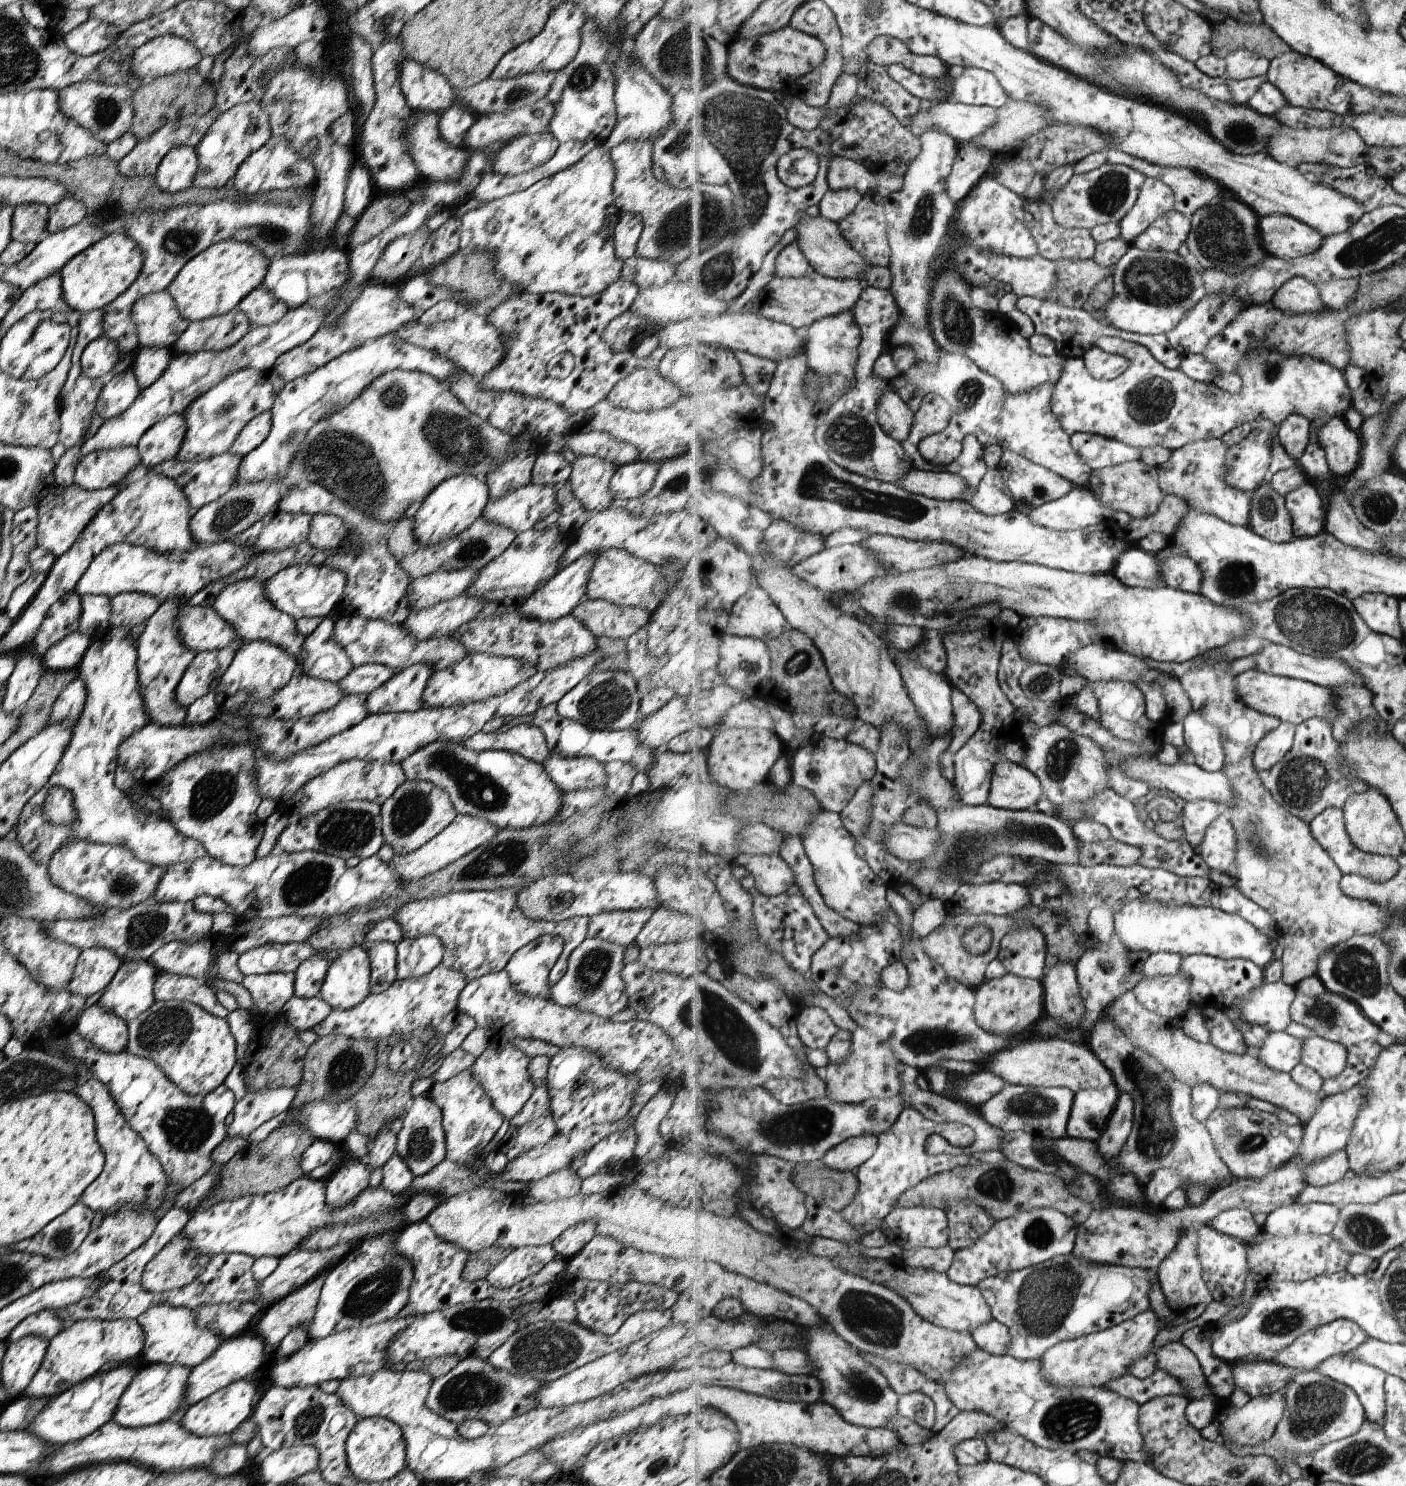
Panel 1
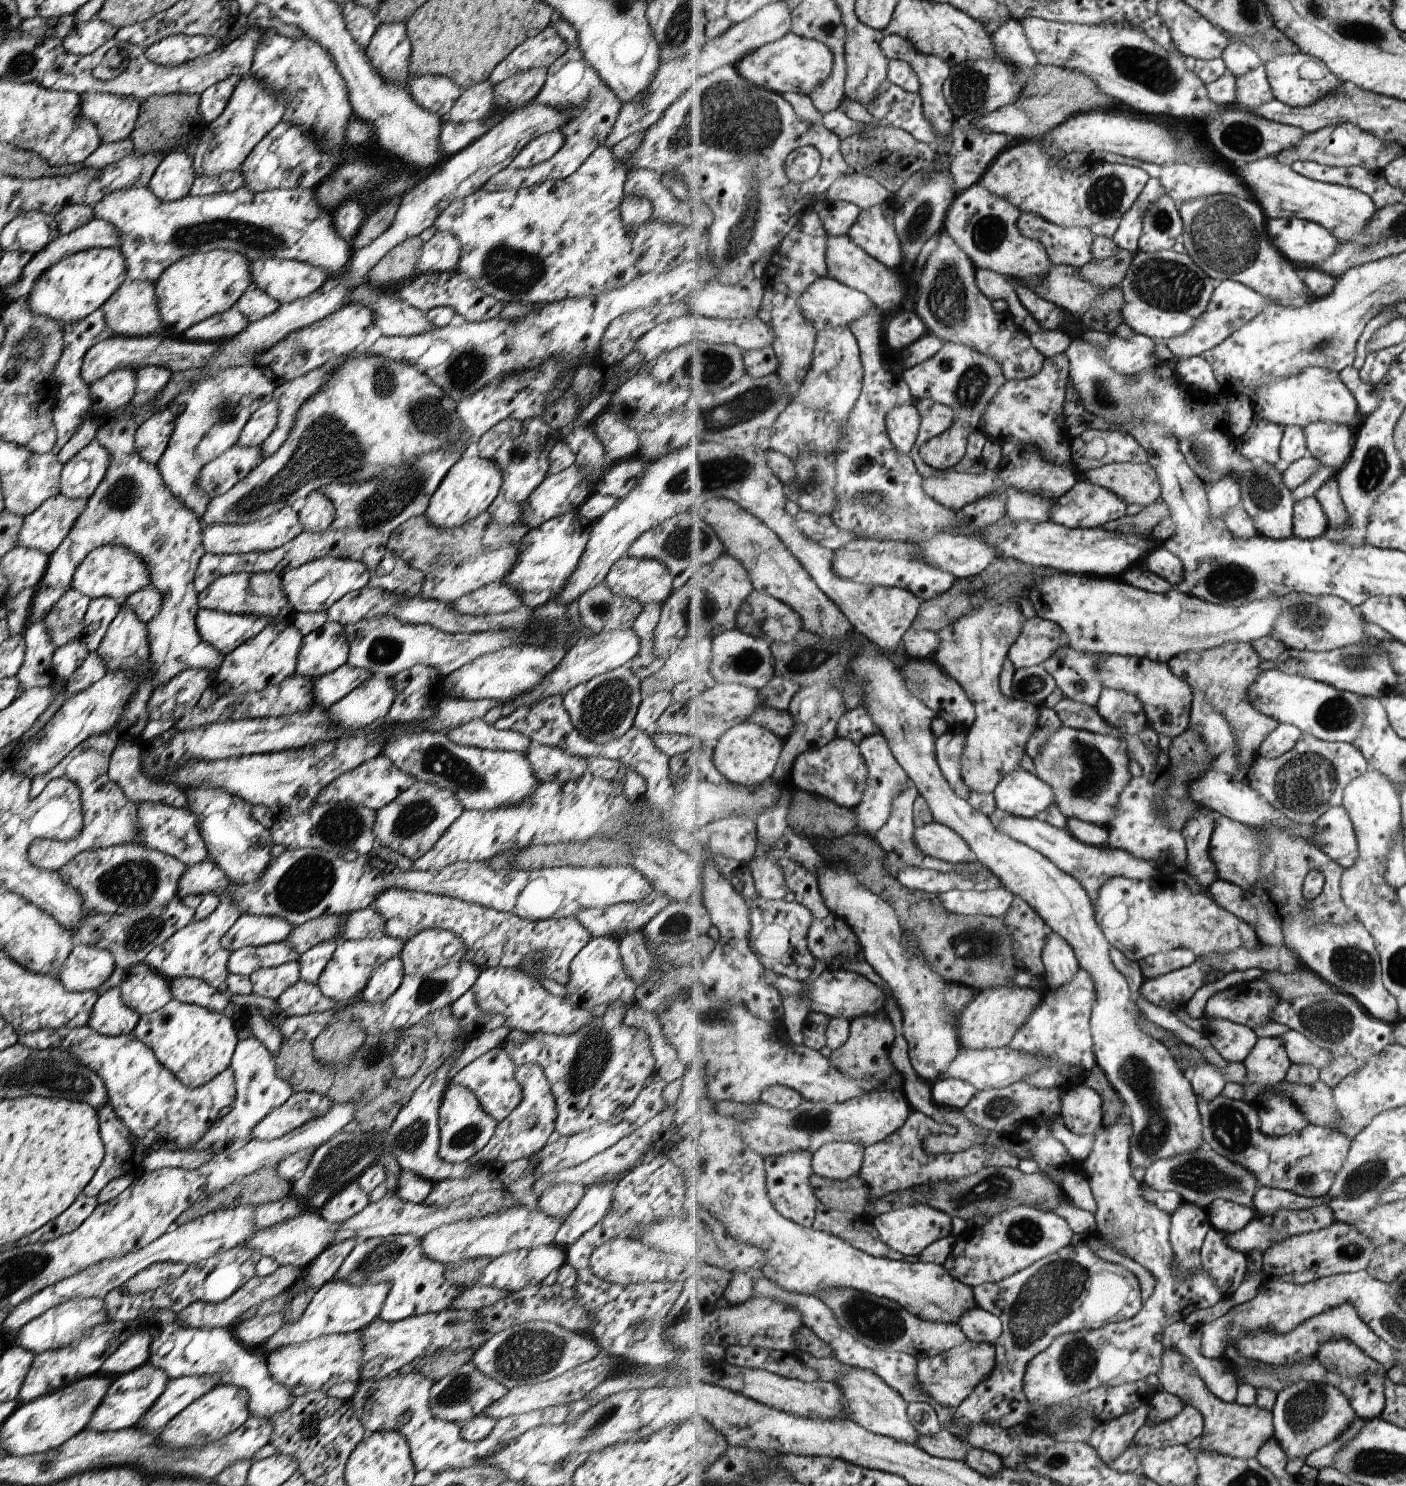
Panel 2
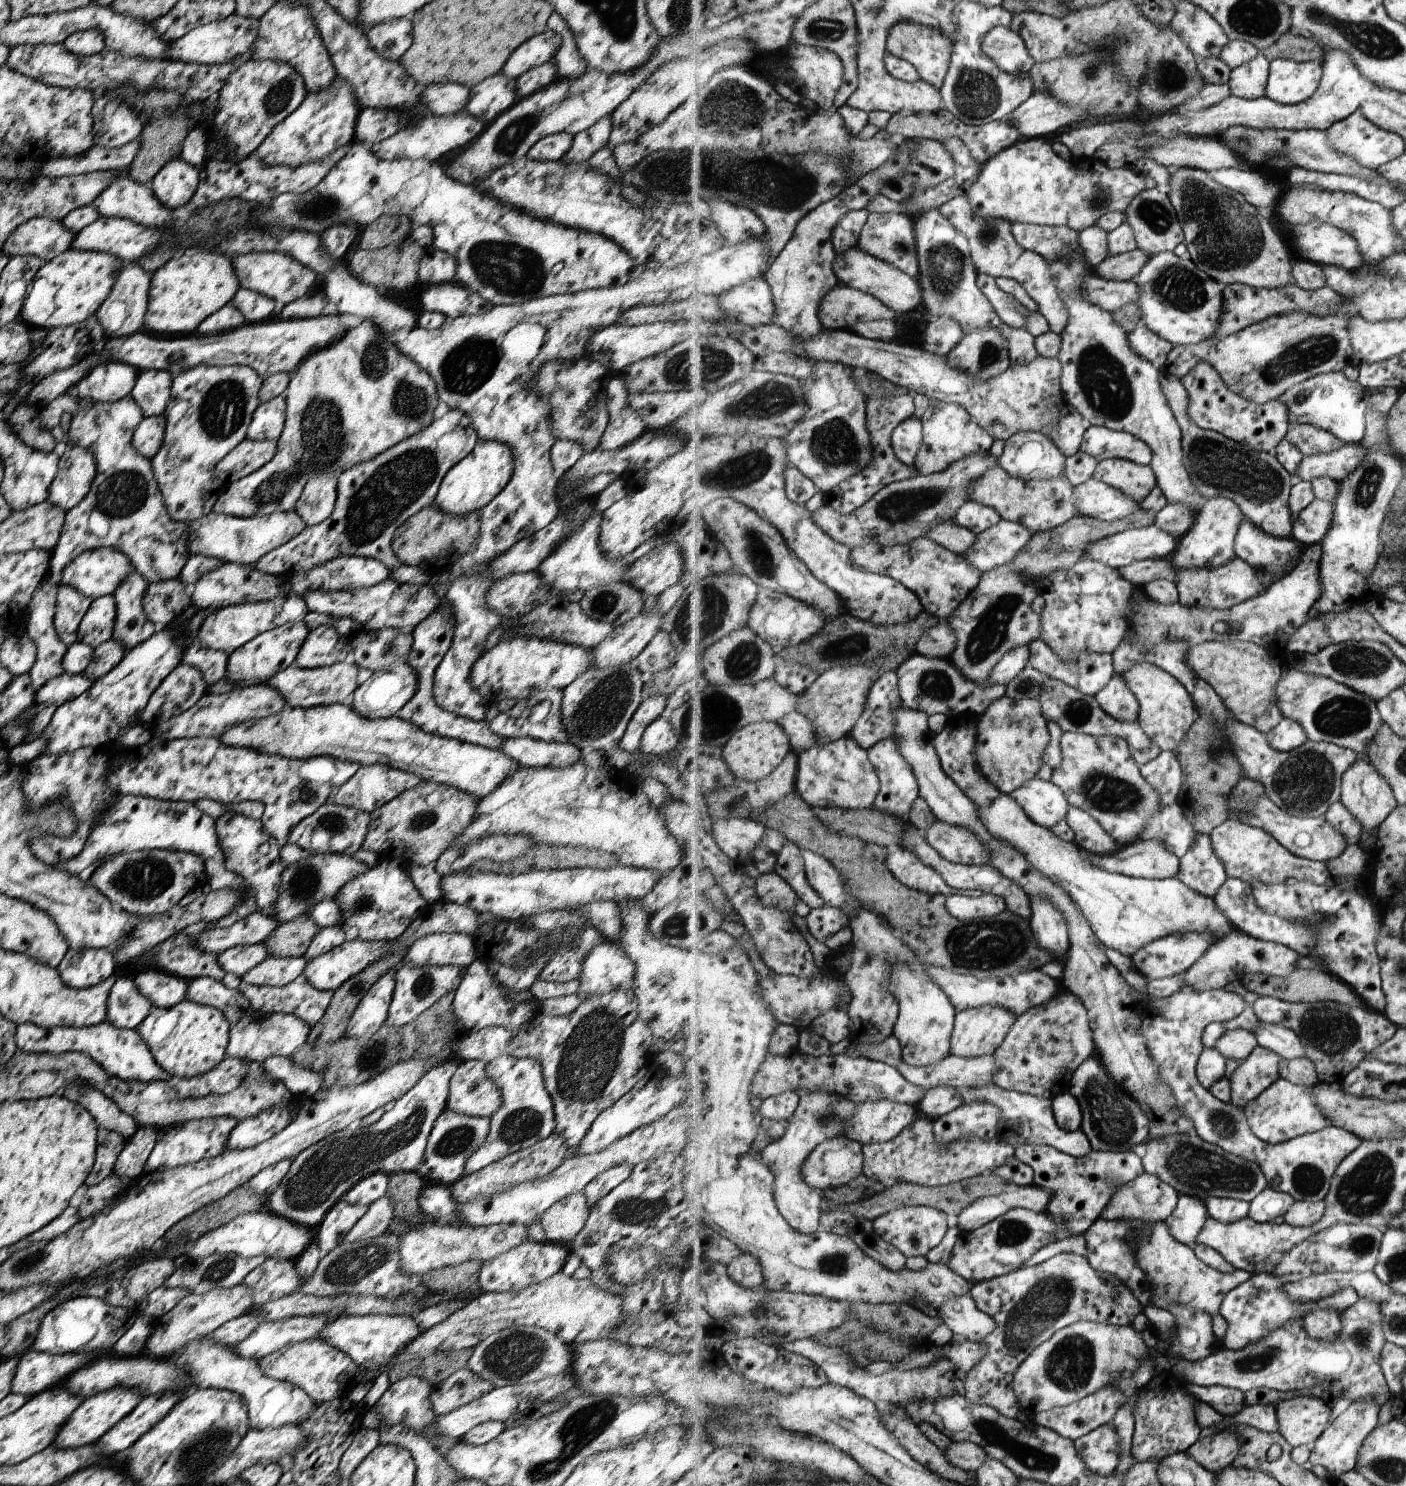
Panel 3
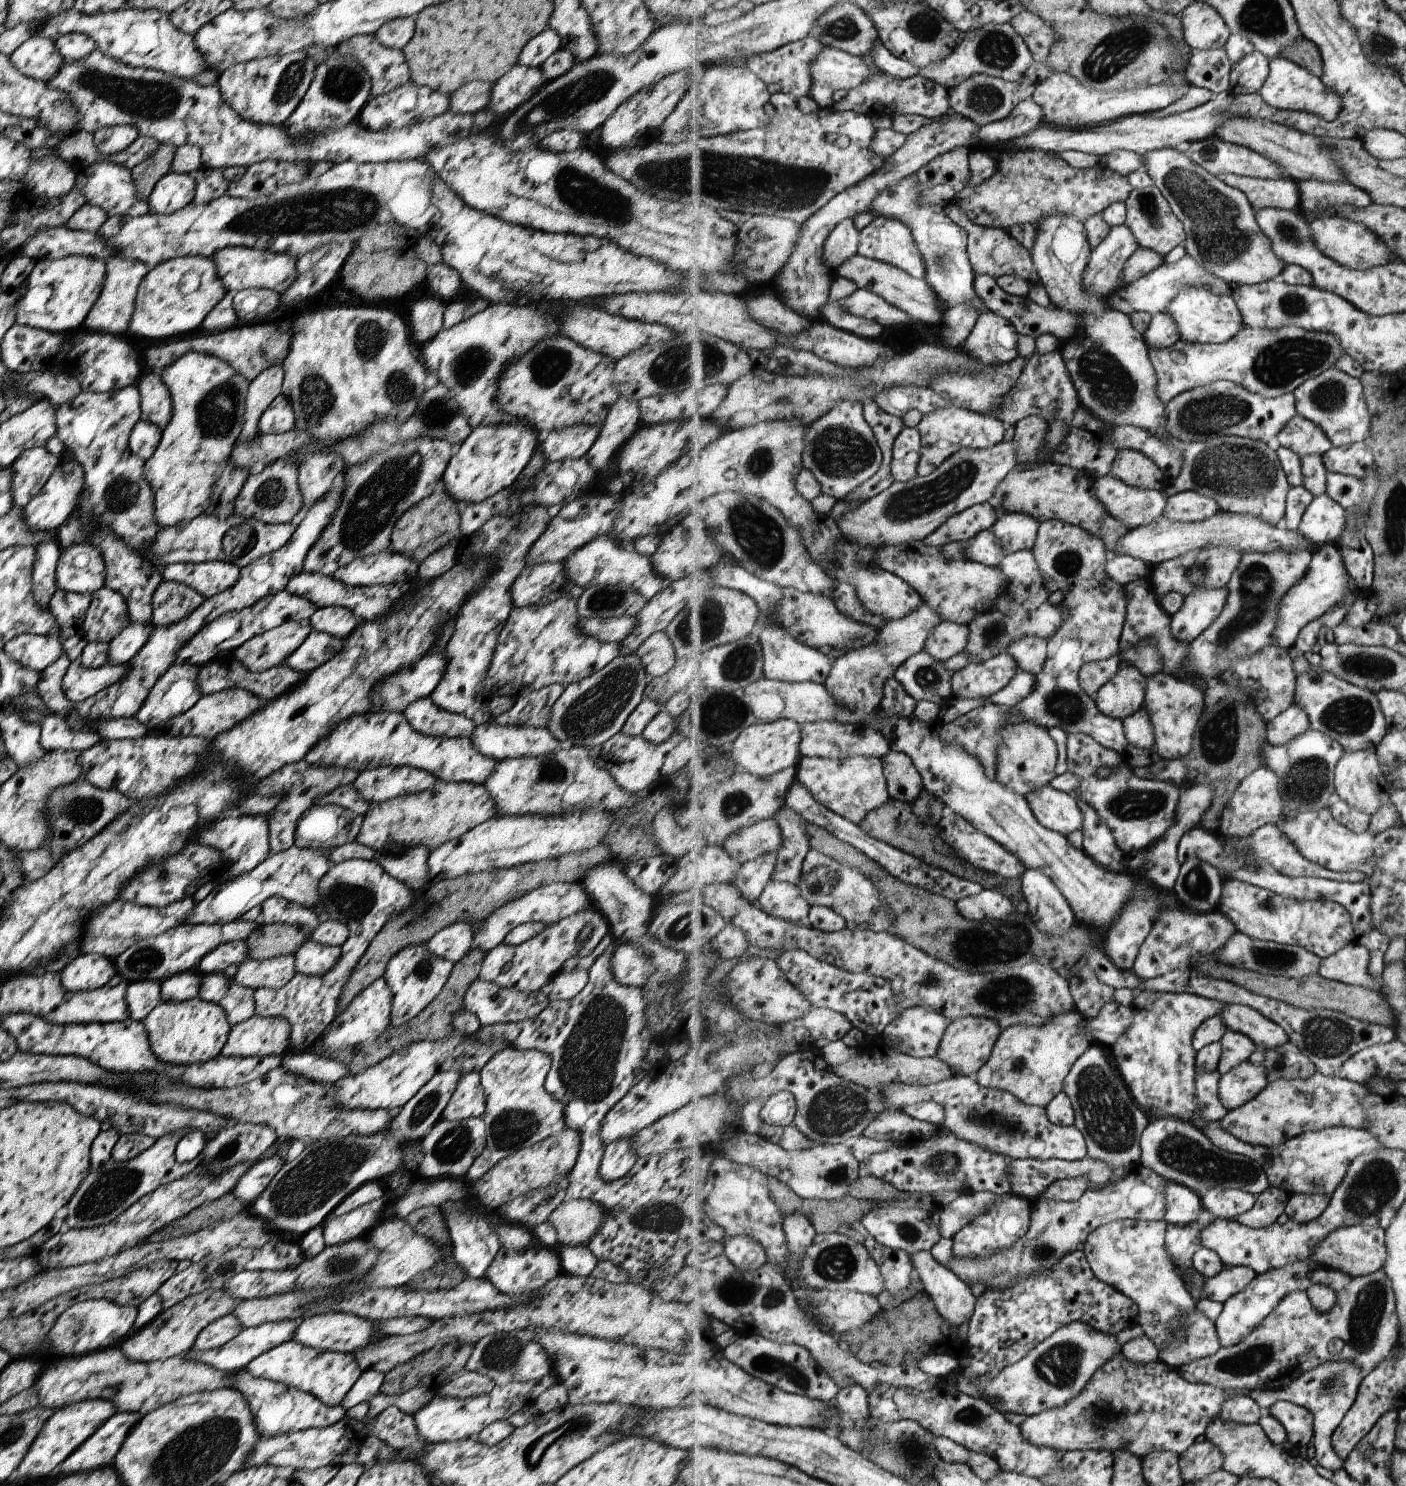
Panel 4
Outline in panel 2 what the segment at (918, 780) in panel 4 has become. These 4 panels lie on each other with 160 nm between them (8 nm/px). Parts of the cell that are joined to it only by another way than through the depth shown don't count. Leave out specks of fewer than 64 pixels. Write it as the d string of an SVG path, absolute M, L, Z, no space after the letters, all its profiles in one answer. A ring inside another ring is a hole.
M883 733L872 734L864 738L858 745L866 758L869 774L867 788L862 796L862 801L856 807L853 807L856 813L856 823L858 824L855 833L874 837L876 832L880 831L888 823L895 795L900 795L913 782L907 771L895 758Z

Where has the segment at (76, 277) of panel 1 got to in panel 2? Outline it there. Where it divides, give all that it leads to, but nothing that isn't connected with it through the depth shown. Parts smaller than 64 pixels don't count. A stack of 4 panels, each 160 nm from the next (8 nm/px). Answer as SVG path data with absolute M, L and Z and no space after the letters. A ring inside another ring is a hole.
M117 247L76 252L51 265L27 294L32 313L47 315L56 321L71 322L87 316L117 290L126 278L126 260Z

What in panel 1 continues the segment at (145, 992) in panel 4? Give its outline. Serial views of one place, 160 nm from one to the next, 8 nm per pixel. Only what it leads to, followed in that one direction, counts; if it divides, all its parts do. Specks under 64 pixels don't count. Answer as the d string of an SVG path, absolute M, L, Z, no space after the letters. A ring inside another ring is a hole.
M94 1004L81 1013L72 1026L72 1032L76 1032L101 1052L117 1054L126 1048L128 1041L126 1023L113 1013L104 1011L99 1005Z

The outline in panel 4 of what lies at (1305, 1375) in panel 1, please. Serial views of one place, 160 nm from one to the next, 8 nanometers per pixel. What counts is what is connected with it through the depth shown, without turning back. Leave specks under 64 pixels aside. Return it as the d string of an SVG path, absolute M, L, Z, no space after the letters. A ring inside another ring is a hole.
M1278 1401L1268 1412L1275 1416L1287 1430L1293 1445L1306 1445L1314 1438L1314 1414L1288 1401Z

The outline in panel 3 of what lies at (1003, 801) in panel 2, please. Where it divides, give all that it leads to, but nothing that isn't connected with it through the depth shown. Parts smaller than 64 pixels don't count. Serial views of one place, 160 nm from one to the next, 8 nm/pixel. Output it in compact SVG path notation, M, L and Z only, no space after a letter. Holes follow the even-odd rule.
M1033 777L1009 795L1039 826L1051 828L1059 820L1066 820L1071 804L1066 794L1053 781Z

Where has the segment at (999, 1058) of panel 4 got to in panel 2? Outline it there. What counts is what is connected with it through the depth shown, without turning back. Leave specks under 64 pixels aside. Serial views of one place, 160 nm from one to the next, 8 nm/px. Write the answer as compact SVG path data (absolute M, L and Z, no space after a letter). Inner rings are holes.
M1081 968L1079 974L1076 974L1070 983L1063 985L1057 990L1045 990L1045 996L1039 1003L1038 1008L1035 1009L1030 1021L1019 1030L1014 1040L1009 1044L1015 1050L1047 1055L1050 1058L1048 1065L1035 1075L1030 1075L1025 1081L1026 1083L1048 1089L1058 1087L1059 1090L1063 1089L1064 1092L1067 1091L1067 1086L1072 1089L1079 1086L1079 1084L1083 1084L1081 1082L1083 1076L1097 1064L1094 1051L1094 1038L1092 1037L1090 1027L1092 1009L1095 1002L1097 1002L1097 998L1098 988L1096 987L1095 979L1089 972Z

